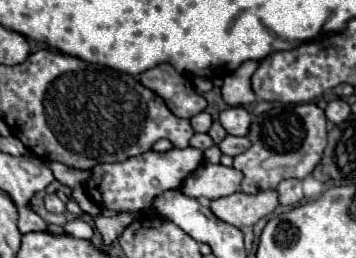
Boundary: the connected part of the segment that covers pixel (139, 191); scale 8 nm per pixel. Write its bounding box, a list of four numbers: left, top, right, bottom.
[87,148,203,212]

